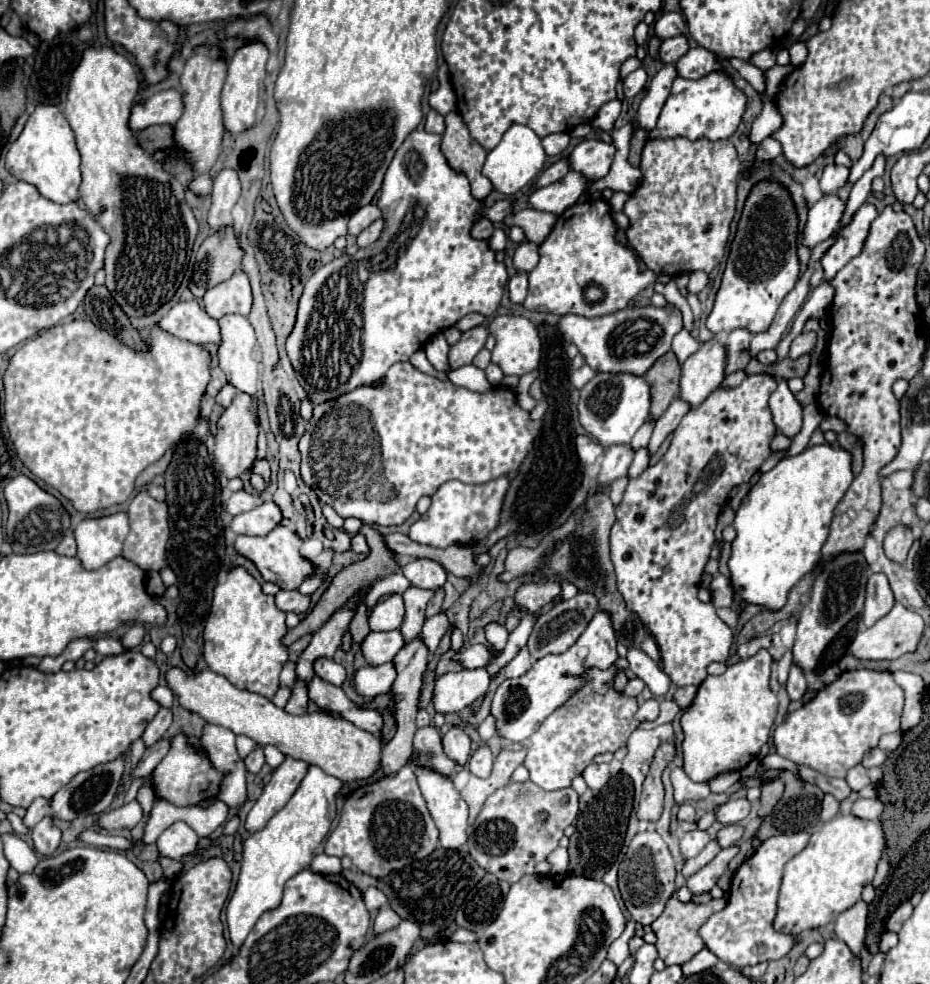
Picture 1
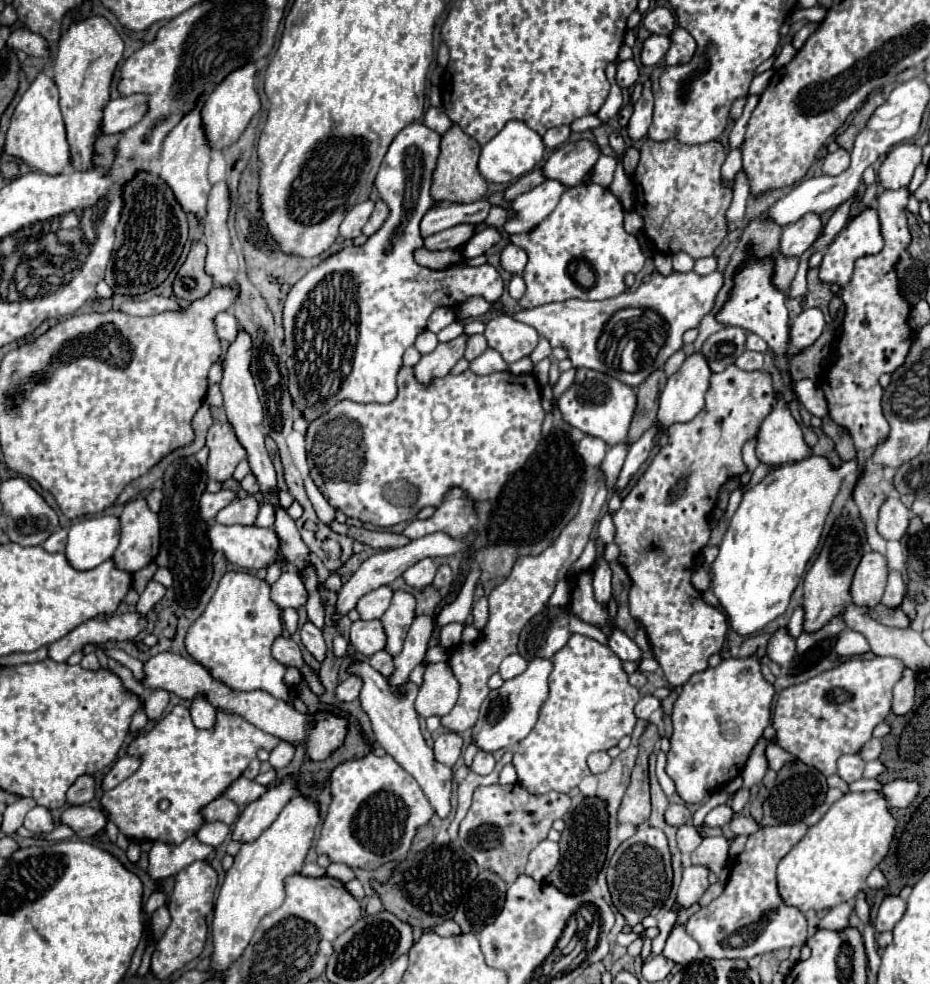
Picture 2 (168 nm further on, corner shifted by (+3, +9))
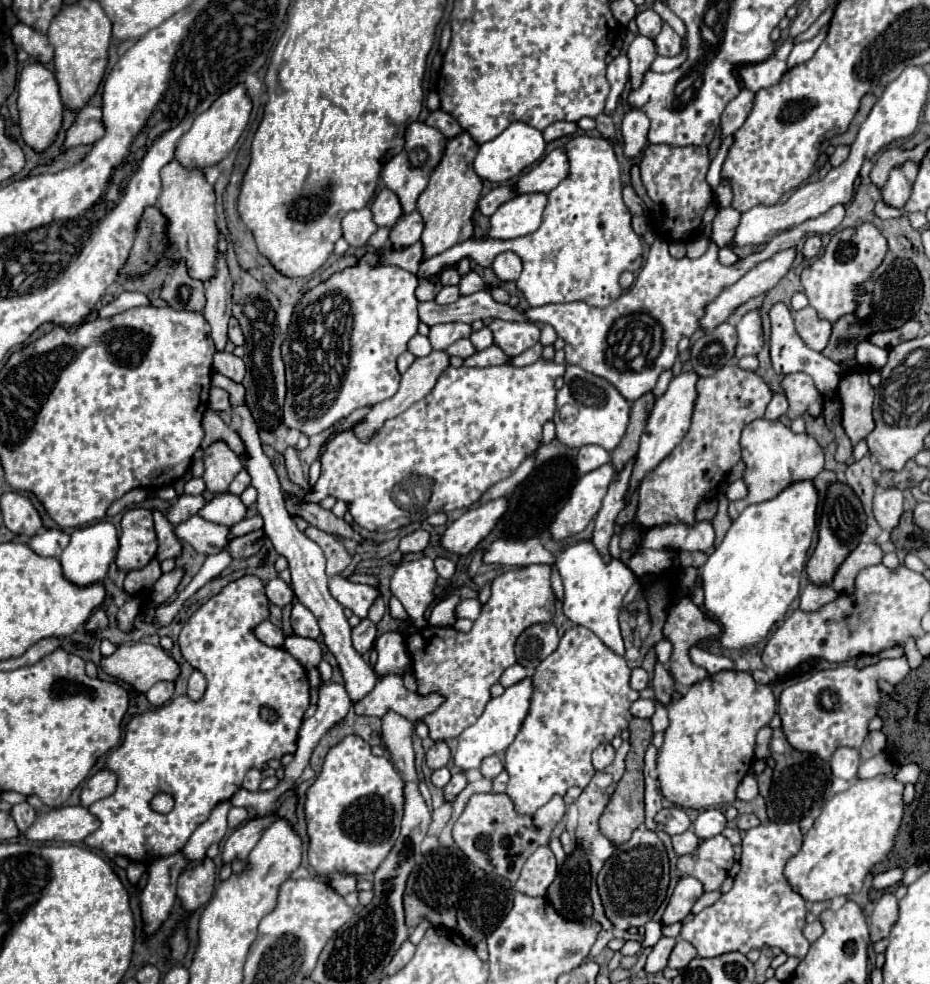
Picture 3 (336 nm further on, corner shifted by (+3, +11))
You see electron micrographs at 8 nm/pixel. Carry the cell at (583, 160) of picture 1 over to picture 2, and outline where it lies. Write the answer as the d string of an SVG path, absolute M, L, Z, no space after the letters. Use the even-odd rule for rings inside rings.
M580 139L574 143L572 141L564 143L546 161L546 165L544 165L546 177L558 179L560 183L574 187L590 173L590 169L594 169L600 153L602 151L596 141Z

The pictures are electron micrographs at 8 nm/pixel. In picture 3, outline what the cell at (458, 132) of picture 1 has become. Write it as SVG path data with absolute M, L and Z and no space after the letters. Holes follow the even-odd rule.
M462 133L462 137L454 137L454 141L448 143L442 161L434 169L428 187L422 191L422 195L416 201L416 209L424 221L424 231L420 237L424 247L424 259L430 259L446 251L448 247L472 237L474 231L472 215L482 191L482 179L472 169L472 161L476 153L478 153L478 145L472 141L468 133Z

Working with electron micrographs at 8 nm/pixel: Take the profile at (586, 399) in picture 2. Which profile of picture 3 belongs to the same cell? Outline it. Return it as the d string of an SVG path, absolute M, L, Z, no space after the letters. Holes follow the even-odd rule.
M566 365L564 387L556 395L556 415L552 419L556 425L556 439L562 445L570 449L580 449L592 443L604 447L606 451L612 451L626 433L628 413L630 403L618 393L618 389L614 389L614 385L610 385L602 377L584 371L578 365Z

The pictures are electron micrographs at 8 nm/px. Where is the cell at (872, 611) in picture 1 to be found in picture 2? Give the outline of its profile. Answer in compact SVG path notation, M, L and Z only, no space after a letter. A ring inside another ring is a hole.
M866 553L862 557L862 563L858 565L858 571L854 575L852 583L852 599L854 603L862 607L874 607L882 601L884 589L886 589L886 577L888 577L888 567L886 567L886 557L880 553Z

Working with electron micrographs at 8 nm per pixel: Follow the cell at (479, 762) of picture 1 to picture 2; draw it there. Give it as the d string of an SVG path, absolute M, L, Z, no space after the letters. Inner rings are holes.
M478 751L476 757L474 757L474 761L472 761L472 765L470 765L470 769L474 773L478 773L478 775L488 775L494 769L494 765L496 765L496 761L494 761L492 753Z

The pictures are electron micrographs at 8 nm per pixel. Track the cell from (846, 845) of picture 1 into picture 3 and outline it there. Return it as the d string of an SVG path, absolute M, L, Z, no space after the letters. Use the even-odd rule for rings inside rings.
M890 759L890 763L892 763L892 771L890 773L886 773L886 775L878 775L878 777L872 777L872 779L860 779L858 777L858 771L856 771L856 777L852 779L852 781L846 781L846 779L840 779L844 790L836 790L837 786L834 784L829 784L827 793L824 797L824 801L817 805L814 805L805 816L808 816L809 819L814 820L810 831L807 831L804 835L802 842L802 849L786 863L786 869L784 869L784 875L786 875L786 879L788 879L788 883L792 885L792 889L794 891L798 891L806 901L826 901L826 899L832 899L832 897L838 897L838 895L850 895L850 893L858 893L860 889L862 889L862 883L864 883L864 877L870 873L870 869L876 865L876 863L880 863L886 855L888 855L888 851L892 849L892 845L894 845L894 837L896 837L896 833L898 833L898 827L900 827L900 821L902 821L902 809L904 809L904 801L902 801L902 791L904 791L904 783L900 783L900 781L896 781L894 777L896 777L896 771L898 771L899 765L893 763L892 759Z

